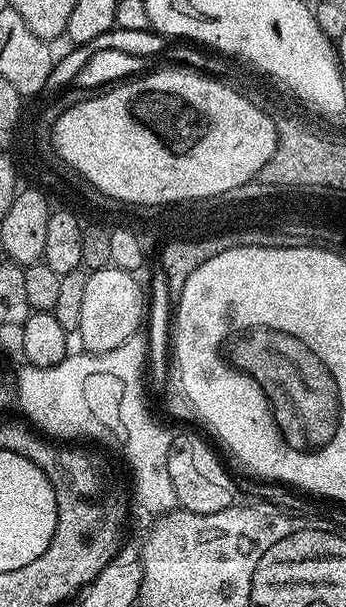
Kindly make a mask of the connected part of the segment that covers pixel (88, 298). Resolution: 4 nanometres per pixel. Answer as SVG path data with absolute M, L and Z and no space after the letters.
M114 267L87 273L85 299L81 302L81 323L77 330L86 352L113 351L113 347L121 347L125 339L140 332L145 321L145 289L143 285L139 286L139 279L134 273Z

